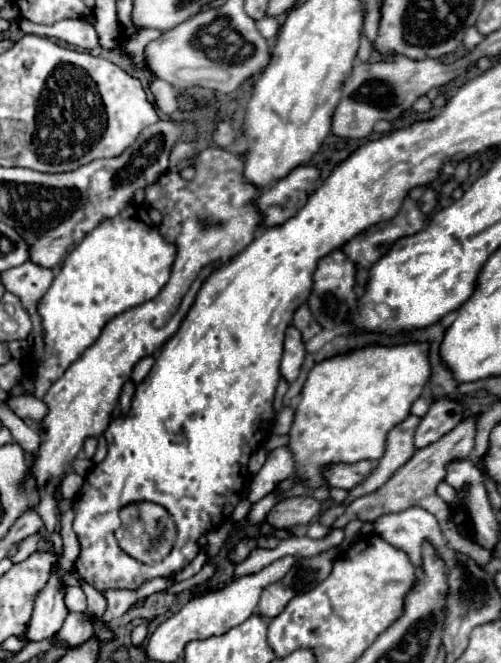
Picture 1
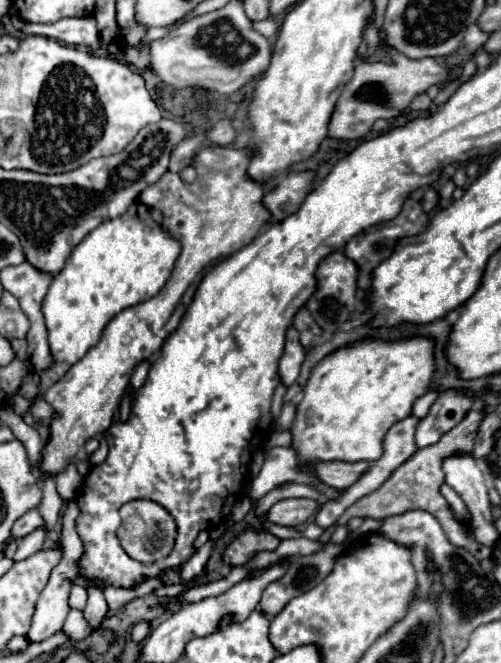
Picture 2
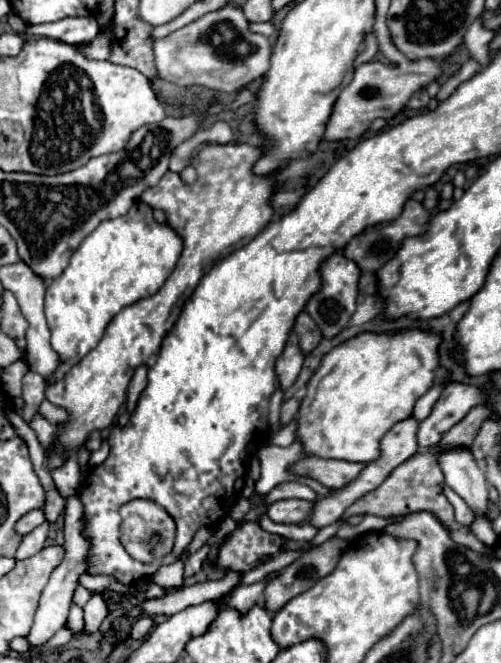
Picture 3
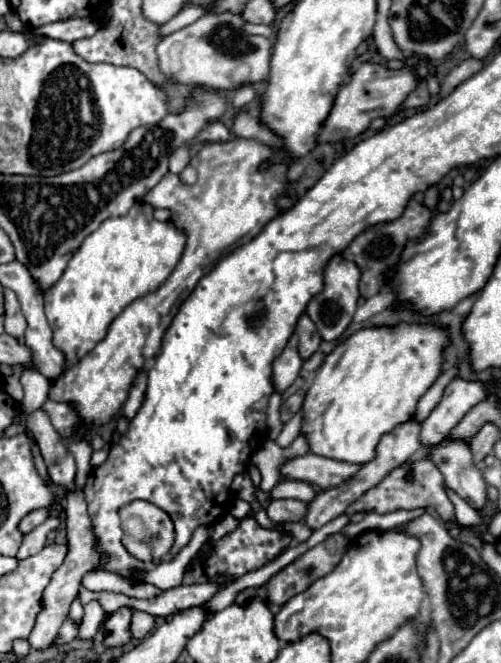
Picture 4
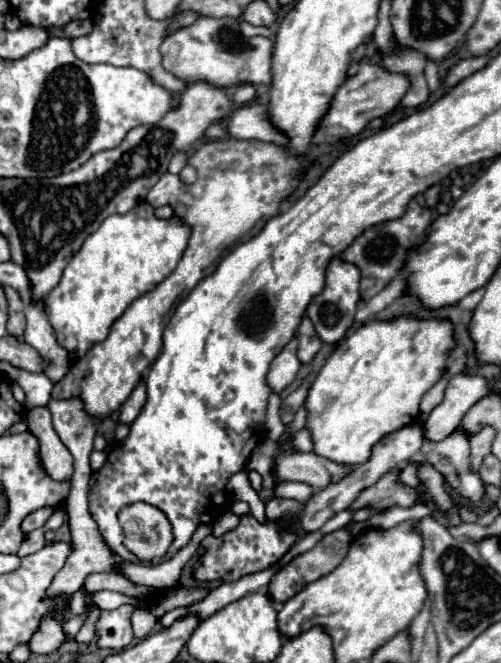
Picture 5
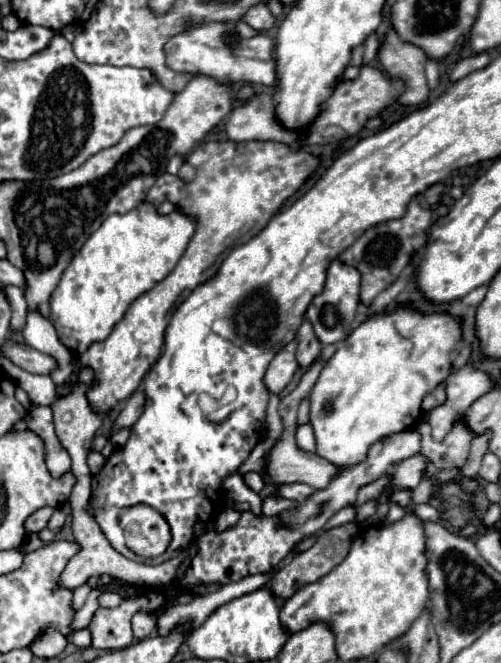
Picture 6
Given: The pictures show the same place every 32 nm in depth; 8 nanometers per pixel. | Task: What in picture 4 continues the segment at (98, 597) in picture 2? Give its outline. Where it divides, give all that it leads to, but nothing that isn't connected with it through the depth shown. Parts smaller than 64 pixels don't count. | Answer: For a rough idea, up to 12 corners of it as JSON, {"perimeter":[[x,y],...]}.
{"perimeter":[[100,602],[84,606],[80,638],[94,638],[106,612]]}

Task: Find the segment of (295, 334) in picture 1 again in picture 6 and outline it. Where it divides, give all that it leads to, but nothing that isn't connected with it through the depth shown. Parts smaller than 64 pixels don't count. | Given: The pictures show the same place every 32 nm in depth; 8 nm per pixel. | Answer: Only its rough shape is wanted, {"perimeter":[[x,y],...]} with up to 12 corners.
{"perimeter":[[296,340],[270,362],[264,382],[280,394],[298,370]]}

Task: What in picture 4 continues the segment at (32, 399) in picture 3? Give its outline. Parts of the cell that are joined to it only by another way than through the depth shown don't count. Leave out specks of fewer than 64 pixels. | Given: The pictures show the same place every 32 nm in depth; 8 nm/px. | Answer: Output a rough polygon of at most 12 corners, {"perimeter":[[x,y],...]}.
{"perimeter":[[24,370],[20,416],[26,420],[48,400],[52,382]]}

